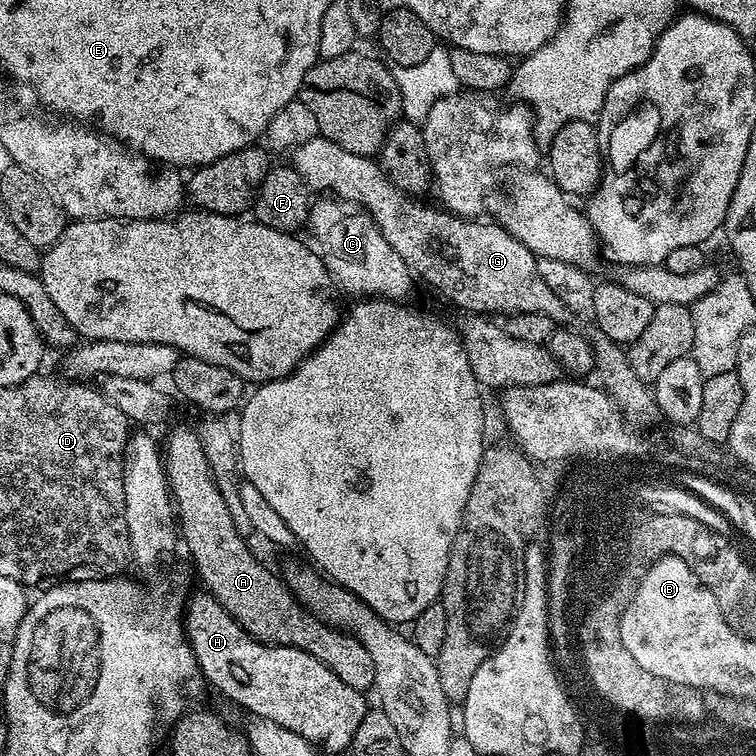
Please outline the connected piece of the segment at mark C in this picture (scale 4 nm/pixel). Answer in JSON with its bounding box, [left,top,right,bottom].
[307,198,414,302]

